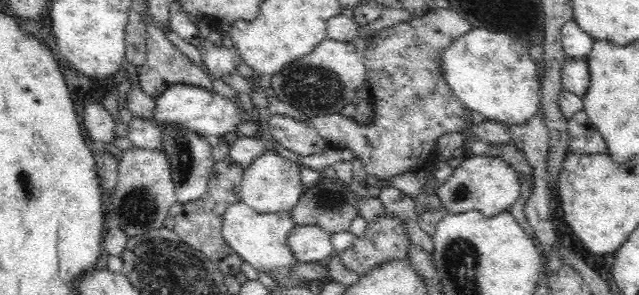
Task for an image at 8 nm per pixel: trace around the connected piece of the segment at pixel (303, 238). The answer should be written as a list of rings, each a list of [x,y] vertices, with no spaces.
[[[294,226],[288,234],[290,251],[300,262],[325,262],[336,250],[330,242],[330,234],[320,226]]]

